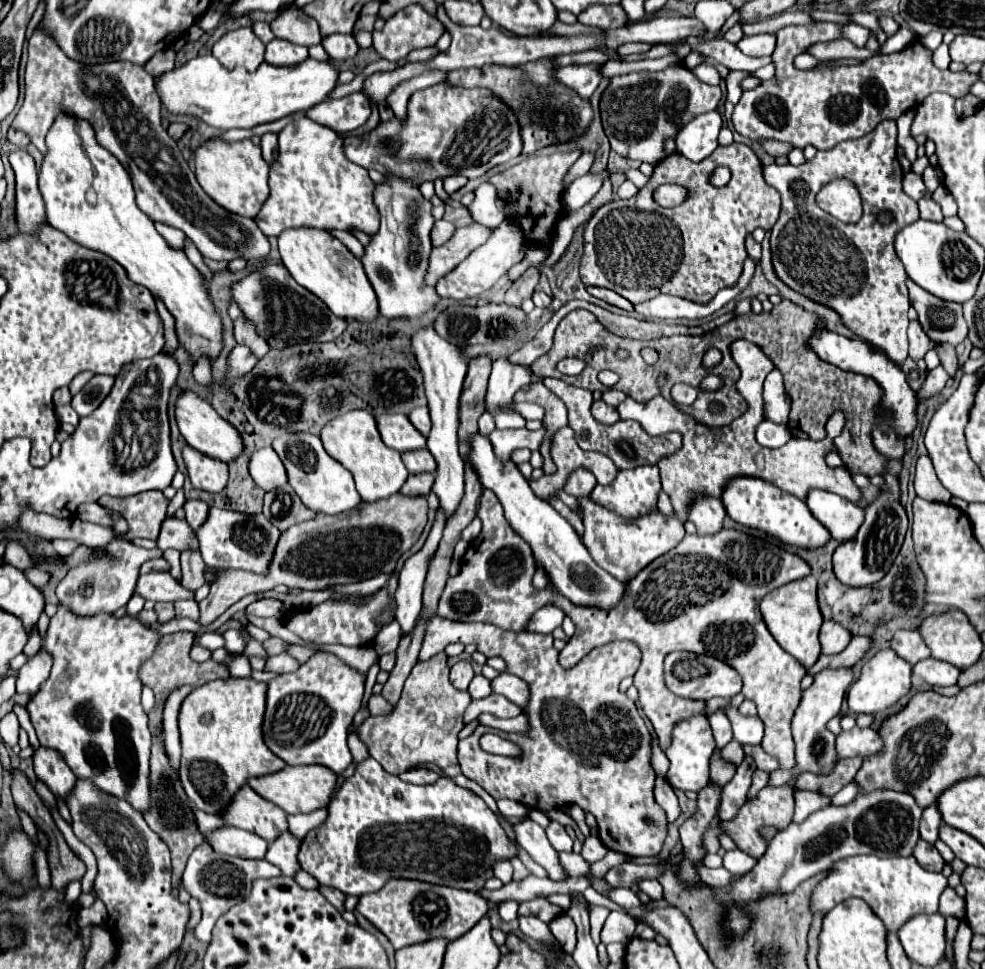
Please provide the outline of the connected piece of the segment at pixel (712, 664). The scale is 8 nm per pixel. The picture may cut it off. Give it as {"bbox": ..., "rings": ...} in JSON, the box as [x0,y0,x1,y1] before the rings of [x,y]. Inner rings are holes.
{"bbox":[664,652,742,700],"rings":[[[692,652],[668,654],[664,660],[664,680],[666,680],[666,686],[670,688],[670,692],[674,692],[676,696],[682,696],[682,698],[690,698],[690,700],[710,700],[716,696],[732,698],[734,694],[738,694],[742,690],[742,678],[734,668],[730,668],[728,664],[724,664],[712,656],[692,654]]]}

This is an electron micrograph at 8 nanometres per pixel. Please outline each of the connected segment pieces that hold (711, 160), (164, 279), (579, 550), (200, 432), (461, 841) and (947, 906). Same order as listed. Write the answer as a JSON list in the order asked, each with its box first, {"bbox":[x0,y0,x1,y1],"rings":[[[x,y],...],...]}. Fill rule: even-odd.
[{"bbox":[580,142,780,312],"rings":[[[734,142],[728,148],[718,146],[718,152],[714,152],[714,156],[708,156],[702,162],[690,162],[682,154],[674,152],[654,168],[652,180],[644,188],[640,188],[640,192],[634,198],[612,200],[596,210],[584,232],[584,258],[580,264],[580,278],[584,280],[586,286],[590,286],[588,292],[592,296],[628,312],[634,310],[632,304],[652,300],[658,294],[672,294],[698,304],[708,304],[718,290],[736,284],[738,276],[742,274],[742,264],[748,256],[744,246],[746,234],[754,232],[756,228],[770,230],[778,220],[778,214],[780,214],[780,196],[770,184],[766,184],[762,176],[762,164],[754,154],[754,150],[748,148],[746,144]],[[718,166],[726,166],[732,172],[730,182],[722,188],[710,184],[710,176]],[[662,184],[686,186],[690,190],[688,200],[676,208],[658,206],[652,194]]]},{"bbox":[40,114,222,360],"rings":[[[58,114],[46,134],[46,154],[40,168],[40,192],[48,222],[76,244],[98,250],[122,264],[132,282],[146,286],[162,298],[176,320],[176,334],[184,348],[198,360],[202,354],[216,358],[222,348],[222,322],[202,286],[202,278],[184,250],[170,248],[158,234],[150,216],[136,204],[136,192],[126,168],[98,144],[88,120]]]},{"bbox":[470,434,626,610],"rings":[[[480,434],[474,436],[470,462],[476,468],[482,486],[498,494],[498,500],[504,506],[506,520],[510,522],[514,532],[520,534],[530,544],[538,564],[550,574],[552,584],[562,596],[566,596],[574,604],[596,606],[602,610],[612,610],[616,604],[622,602],[626,584],[622,584],[620,580],[604,572],[604,568],[594,564],[588,548],[582,542],[582,536],[572,528],[572,524],[566,518],[562,518],[546,500],[538,498],[532,492],[528,480],[522,476],[516,464],[502,464],[494,456],[492,444],[486,436]]]},{"bbox":[176,392,244,464],"rings":[[[184,392],[178,398],[178,402],[176,402],[176,420],[178,420],[178,428],[180,428],[182,436],[186,438],[186,442],[194,450],[198,450],[198,452],[202,452],[202,454],[206,454],[214,460],[230,464],[244,452],[244,442],[242,442],[240,430],[234,424],[230,424],[228,420],[224,420],[206,400],[198,398],[194,392]]]},{"bbox":[298,758,516,896],"rings":[[[374,758],[358,764],[358,836],[354,836],[354,776],[346,778],[328,806],[328,818],[302,840],[298,862],[302,870],[312,874],[322,886],[338,888],[344,894],[364,896],[378,892],[394,878],[420,880],[470,892],[480,892],[484,882],[492,878],[492,866],[506,854],[516,856],[516,848],[506,838],[496,814],[486,802],[468,788],[454,784],[450,778],[440,778],[434,784],[416,786],[390,774]],[[396,792],[402,796],[398,798]]]},{"bbox":[940,886,966,918],"rings":[[[948,886],[946,892],[942,894],[940,904],[942,904],[942,908],[940,908],[942,916],[964,918],[964,914],[966,914],[966,902],[964,902],[964,898],[960,898],[960,896],[950,888],[950,886]]]}]

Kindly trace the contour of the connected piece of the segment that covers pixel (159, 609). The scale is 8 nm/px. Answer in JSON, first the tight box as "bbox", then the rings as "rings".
{"bbox":[156,602,174,624],"rings":[[[156,602],[156,614],[158,614],[158,622],[160,624],[166,624],[168,620],[174,618],[174,606],[172,604],[166,604],[166,602]]]}

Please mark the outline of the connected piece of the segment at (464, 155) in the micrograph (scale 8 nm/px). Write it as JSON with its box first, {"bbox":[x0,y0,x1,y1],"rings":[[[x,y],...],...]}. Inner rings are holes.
{"bbox":[342,84,522,184],"rings":[[[434,84],[412,94],[408,102],[408,120],[404,124],[400,124],[396,118],[382,122],[376,126],[376,130],[360,138],[344,138],[342,150],[350,162],[362,168],[392,172],[398,176],[414,178],[416,184],[422,184],[424,180],[434,180],[438,176],[446,178],[450,174],[462,174],[470,180],[480,178],[494,166],[506,164],[516,158],[522,150],[522,140],[518,138],[518,122],[514,120],[514,116],[510,116],[510,108],[506,108],[506,104],[500,104],[500,100],[494,100],[486,90],[466,90],[452,88],[448,84]]]}

